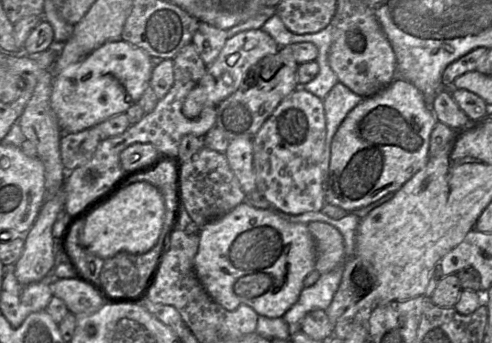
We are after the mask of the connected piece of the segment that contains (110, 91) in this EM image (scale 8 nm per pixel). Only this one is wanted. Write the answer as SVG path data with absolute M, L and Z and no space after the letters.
M122 39L107 42L91 52L83 62L54 75L51 106L63 133L78 133L137 104L150 85L154 59L144 50Z

